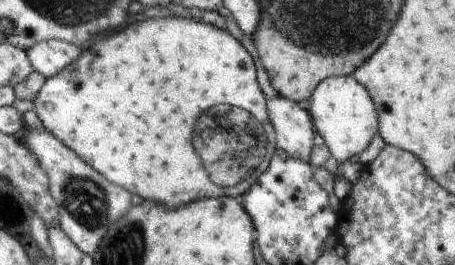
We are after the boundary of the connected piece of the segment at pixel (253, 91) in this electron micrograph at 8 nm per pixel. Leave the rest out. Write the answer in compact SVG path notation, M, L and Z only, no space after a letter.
M182 17L149 18L143 22L125 24L115 31L115 34L103 35L101 40L91 44L87 50L82 49L81 56L77 60L73 60L73 64L63 68L57 76L45 79L45 84L41 86L39 94L33 100L35 105L33 110L39 116L39 120L43 122L43 126L57 140L80 156L81 160L87 162L91 168L95 168L99 174L105 176L112 185L119 184L121 188L125 188L133 194L139 194L139 196L145 196L145 198L151 198L151 200L163 202L163 204L173 204L173 206L183 206L183 204L189 204L191 200L197 200L197 198L221 196L238 199L249 191L249 188L256 183L257 178L269 167L273 152L277 148L274 131L267 115L266 96L259 87L256 74L253 58L227 30L218 28L212 23Z

